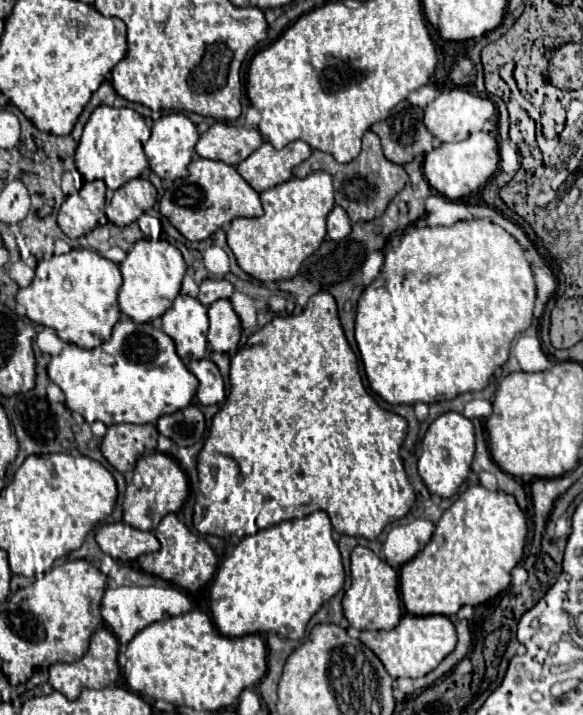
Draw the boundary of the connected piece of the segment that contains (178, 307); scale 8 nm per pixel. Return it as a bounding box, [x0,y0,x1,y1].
[162,295,208,361]

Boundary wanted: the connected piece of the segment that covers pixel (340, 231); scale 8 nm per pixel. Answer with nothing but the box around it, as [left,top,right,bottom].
[328,205,350,241]

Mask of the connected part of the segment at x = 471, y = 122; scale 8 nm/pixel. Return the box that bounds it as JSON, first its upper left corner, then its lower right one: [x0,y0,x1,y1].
[424,87,496,143]

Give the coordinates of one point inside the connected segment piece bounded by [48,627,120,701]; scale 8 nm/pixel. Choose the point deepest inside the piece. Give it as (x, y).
(99, 667)

